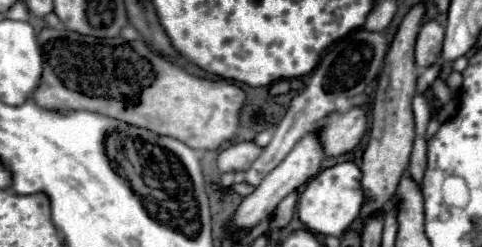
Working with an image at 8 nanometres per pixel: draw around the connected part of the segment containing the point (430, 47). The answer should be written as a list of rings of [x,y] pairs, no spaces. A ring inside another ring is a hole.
[[[427,21],[421,25],[415,45],[415,61],[421,69],[431,67],[441,59],[443,37],[445,37],[445,29],[439,21]]]

